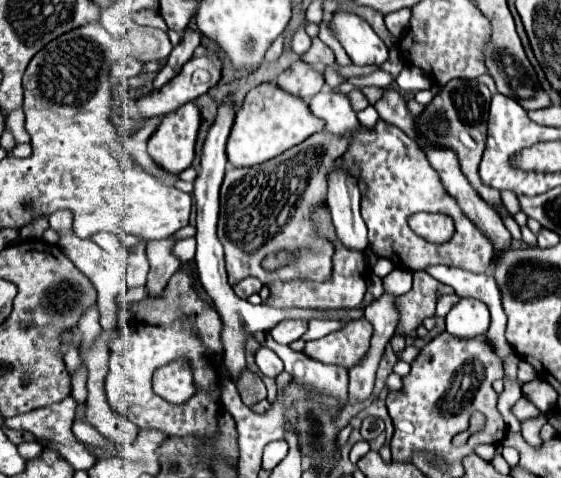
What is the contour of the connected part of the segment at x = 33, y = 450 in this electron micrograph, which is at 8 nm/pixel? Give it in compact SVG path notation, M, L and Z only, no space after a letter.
M23 442L23 444L17 446L17 450L21 452L21 456L23 456L25 460L35 460L37 456L41 456L43 446L41 446L39 442Z

